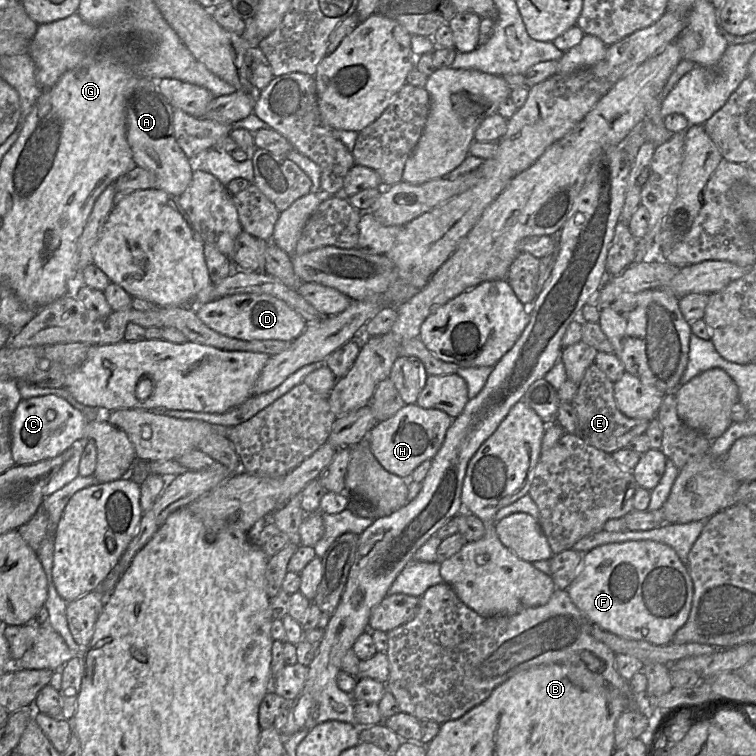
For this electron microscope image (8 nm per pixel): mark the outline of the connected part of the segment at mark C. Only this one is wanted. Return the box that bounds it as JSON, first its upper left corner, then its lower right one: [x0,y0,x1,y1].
[11,395,137,483]

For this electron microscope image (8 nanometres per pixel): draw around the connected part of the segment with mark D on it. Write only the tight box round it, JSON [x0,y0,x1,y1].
[195,294,307,341]

